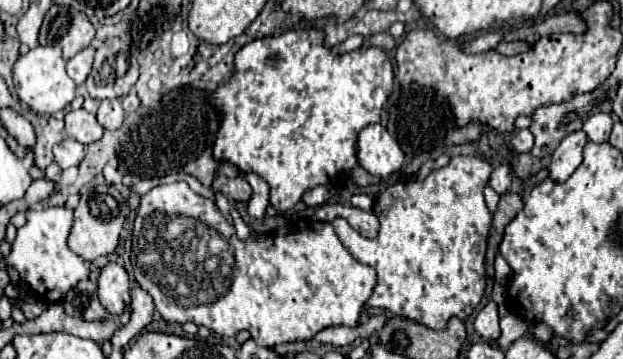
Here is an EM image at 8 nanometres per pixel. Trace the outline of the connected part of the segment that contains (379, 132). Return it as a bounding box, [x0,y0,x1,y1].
[356,124,404,178]

